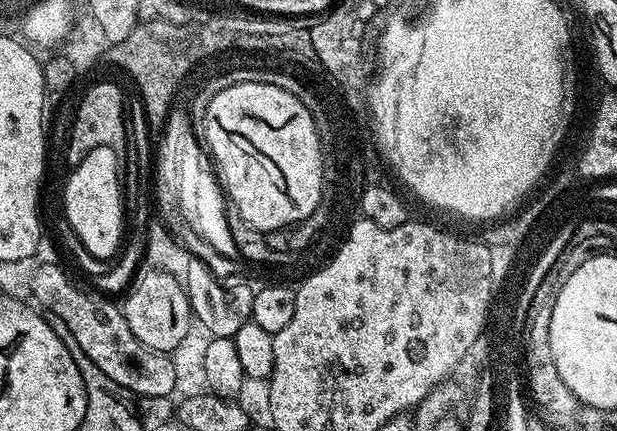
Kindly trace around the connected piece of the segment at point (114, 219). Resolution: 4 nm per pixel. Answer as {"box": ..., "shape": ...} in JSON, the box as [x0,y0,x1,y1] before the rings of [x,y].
{"box":[64,147,126,259],"shape":[[[97,147],[69,174],[69,182],[65,185],[64,220],[93,257],[108,259],[114,252],[113,257],[122,248],[123,226],[126,224],[123,177],[115,155],[107,147]]]}

